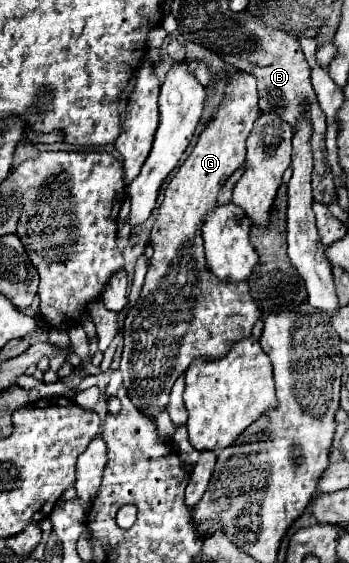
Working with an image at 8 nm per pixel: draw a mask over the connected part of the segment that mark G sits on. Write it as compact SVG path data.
M232 72L218 110L204 126L190 156L174 174L158 208L158 218L148 238L154 256L148 262L142 294L124 322L124 352L120 362L132 404L152 420L168 408L176 378L196 358L222 358L232 344L252 334L252 326L260 318L246 282L222 282L208 270L200 234L204 216L216 206L220 186L244 164L246 138L258 116L254 76Z

